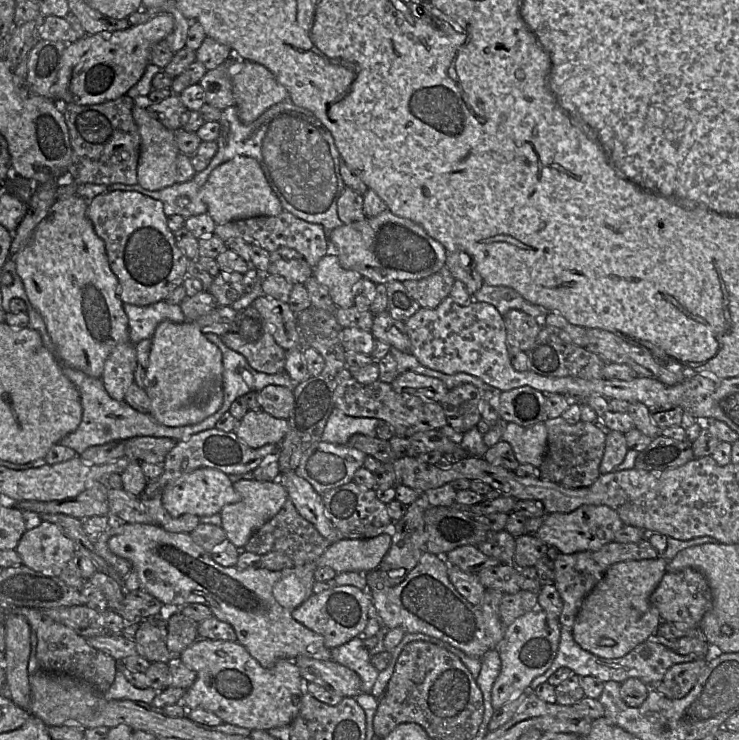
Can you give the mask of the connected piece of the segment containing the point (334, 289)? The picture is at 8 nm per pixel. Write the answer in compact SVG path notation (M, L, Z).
M334 252L321 258L313 269L313 275L327 288L337 307L349 308L355 304L356 288L363 276L359 272L344 269Z

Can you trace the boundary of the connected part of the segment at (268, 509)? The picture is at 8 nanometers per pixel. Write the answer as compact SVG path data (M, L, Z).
M242 479L234 482L233 487L241 496L241 499L222 508L219 513L221 516L221 527L225 531L228 541L238 549L244 549L252 534L280 511L288 498L288 493L278 480L257 481L255 479Z

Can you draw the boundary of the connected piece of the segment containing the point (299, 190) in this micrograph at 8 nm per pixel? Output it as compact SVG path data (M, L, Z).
M289 99L268 108L254 122L243 124L235 106L222 110L219 119L218 150L208 166L187 182L174 183L161 190L150 191L134 185L114 184L109 191L136 191L163 203L167 217L178 214L185 219L207 213L207 205L199 198L199 190L210 173L235 156L254 158L261 166L268 184L278 197L283 210L309 223L320 224L329 240L330 233L343 225L337 214L337 202L344 187L340 175L341 156L333 136L311 111L296 106Z

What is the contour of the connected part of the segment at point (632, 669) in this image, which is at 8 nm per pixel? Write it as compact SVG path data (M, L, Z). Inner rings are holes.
M561 626L557 655L547 671L532 680L530 689L534 690L540 684L547 682L548 678L562 667L570 668L580 677L596 677L603 683L608 681L622 683L628 678L638 678L651 689L656 688L656 685L662 680L665 673L671 666L684 662L692 662L697 658L698 656L694 653L681 655L676 651L665 647L654 638L649 638L623 657L616 659L604 659L582 649L574 640L571 630Z

